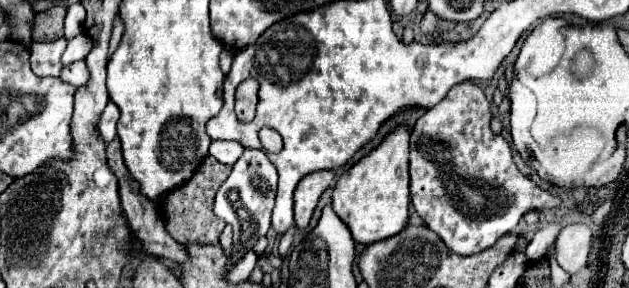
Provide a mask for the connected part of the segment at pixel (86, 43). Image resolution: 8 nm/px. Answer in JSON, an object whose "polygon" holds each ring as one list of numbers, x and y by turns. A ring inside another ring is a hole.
{"polygon":[[78,34,74,40,68,42,66,52,62,54,62,64,64,66,70,66,72,62,84,60,90,50,92,50,92,40,86,34]]}

